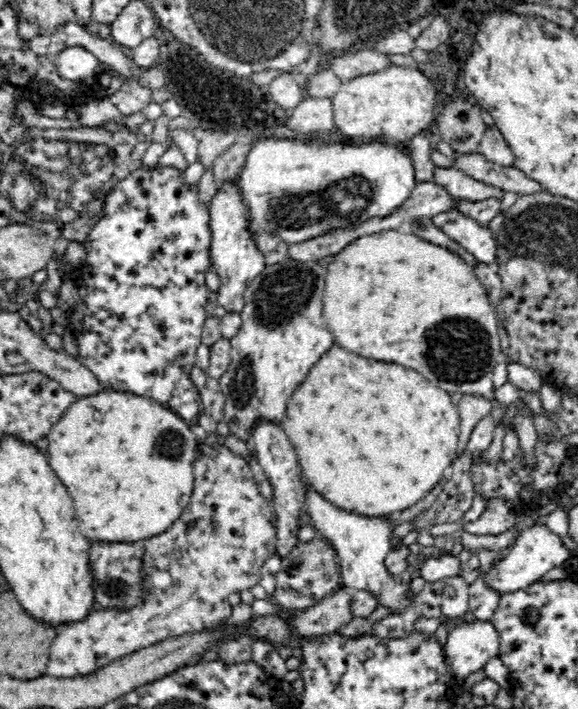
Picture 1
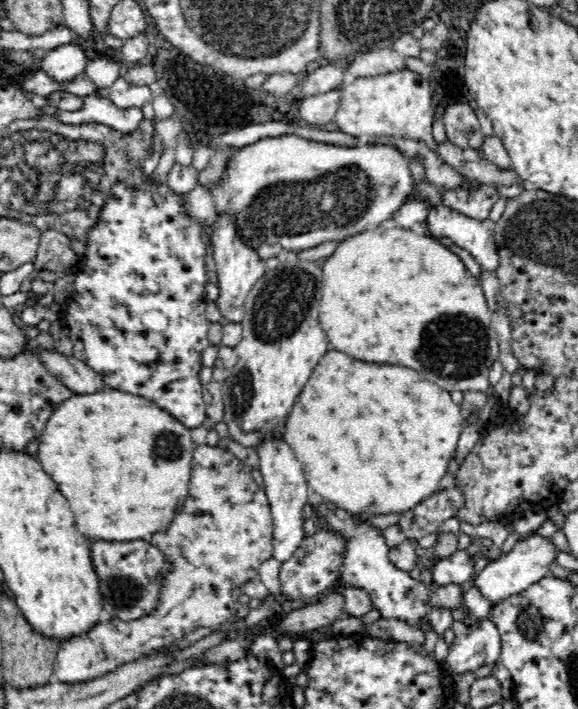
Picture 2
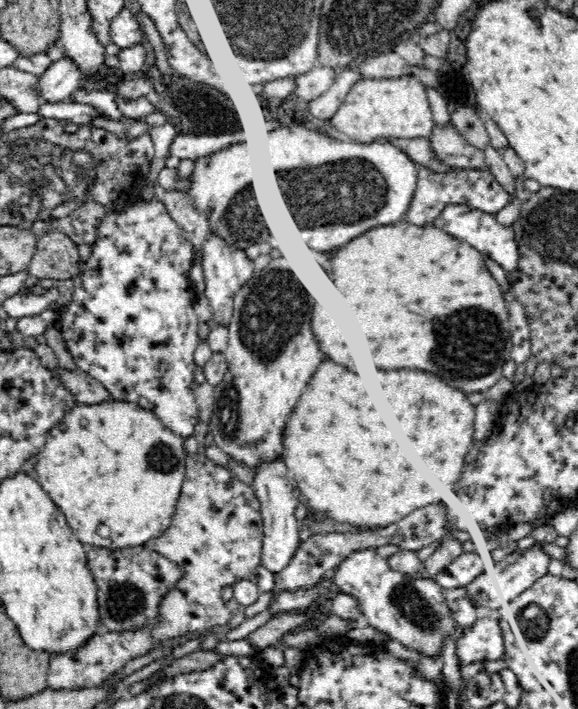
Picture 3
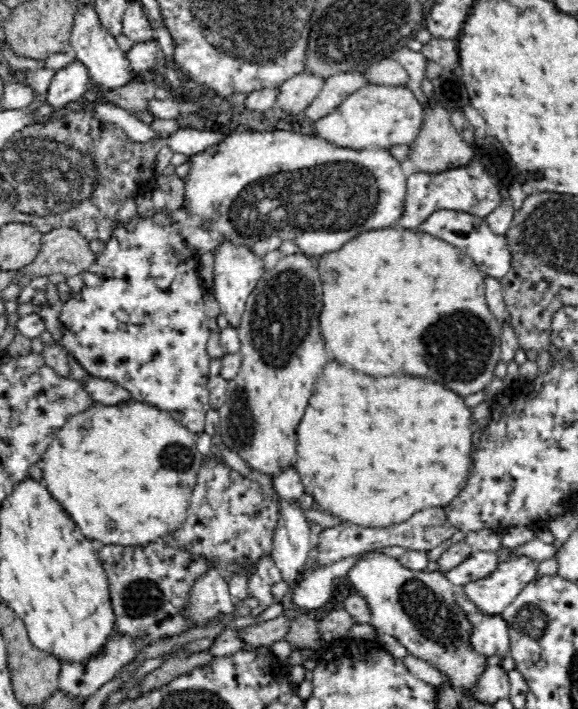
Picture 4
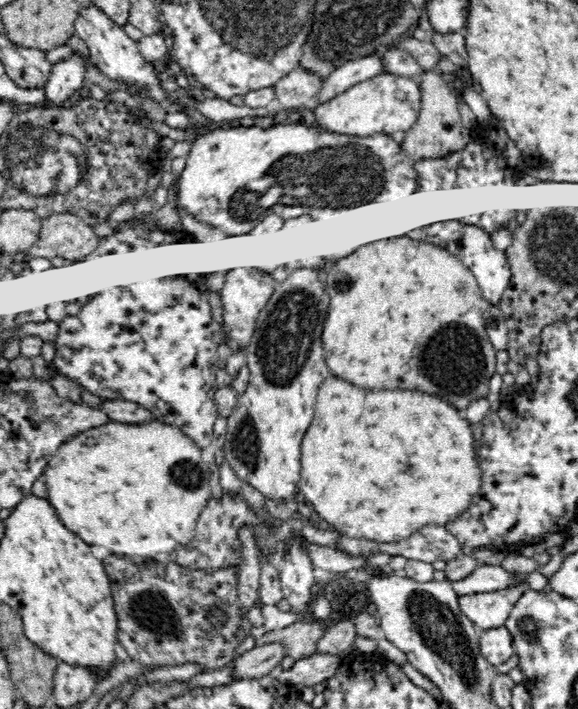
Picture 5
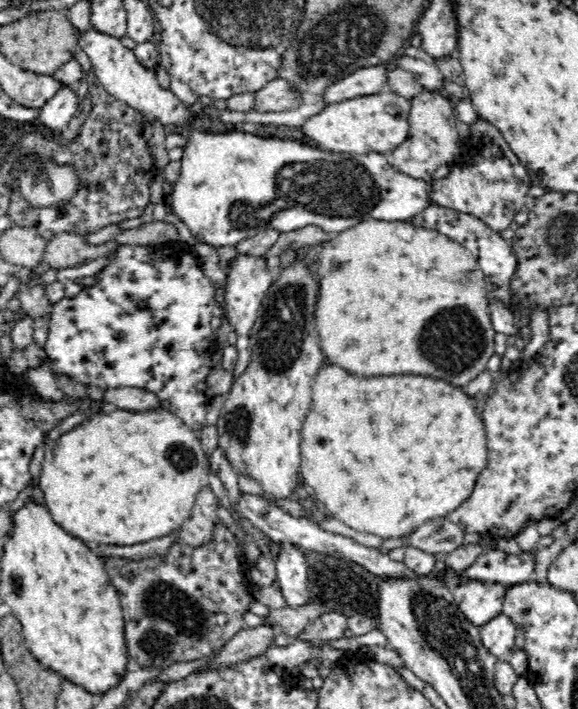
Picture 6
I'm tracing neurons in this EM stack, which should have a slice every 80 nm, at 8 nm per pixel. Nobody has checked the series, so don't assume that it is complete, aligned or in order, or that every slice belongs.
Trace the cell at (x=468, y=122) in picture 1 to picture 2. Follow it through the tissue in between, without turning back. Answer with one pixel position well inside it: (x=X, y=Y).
(x=462, y=129)

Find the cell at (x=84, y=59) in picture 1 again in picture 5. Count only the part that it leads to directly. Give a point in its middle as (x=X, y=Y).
(x=68, y=75)

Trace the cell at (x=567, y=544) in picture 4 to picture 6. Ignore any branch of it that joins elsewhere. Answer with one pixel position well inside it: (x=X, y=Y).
(x=575, y=568)

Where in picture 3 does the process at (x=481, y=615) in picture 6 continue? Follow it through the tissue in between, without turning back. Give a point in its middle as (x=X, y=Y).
(x=505, y=580)

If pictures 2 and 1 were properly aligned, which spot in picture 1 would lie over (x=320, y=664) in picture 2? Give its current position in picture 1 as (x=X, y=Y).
(x=320, y=668)

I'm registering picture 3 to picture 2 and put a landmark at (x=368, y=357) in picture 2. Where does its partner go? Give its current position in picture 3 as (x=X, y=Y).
(x=380, y=359)

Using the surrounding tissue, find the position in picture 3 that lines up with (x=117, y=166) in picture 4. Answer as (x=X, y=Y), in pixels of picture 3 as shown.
(x=109, y=170)

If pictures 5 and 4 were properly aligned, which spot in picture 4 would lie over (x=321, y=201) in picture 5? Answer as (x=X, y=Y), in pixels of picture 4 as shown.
(x=314, y=222)

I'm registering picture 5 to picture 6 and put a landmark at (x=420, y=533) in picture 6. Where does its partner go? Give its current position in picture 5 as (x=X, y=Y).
(x=423, y=544)

